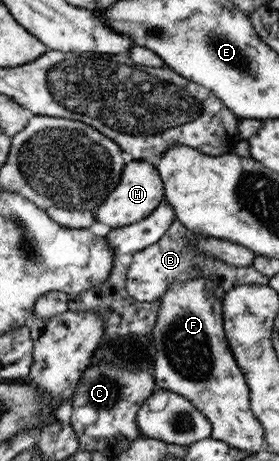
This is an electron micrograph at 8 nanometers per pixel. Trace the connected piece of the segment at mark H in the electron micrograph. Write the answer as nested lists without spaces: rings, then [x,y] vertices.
[[[131,160],[124,164],[116,187],[94,208],[94,217],[98,223],[106,225],[109,229],[118,229],[144,219],[162,199],[162,181],[153,164],[146,160]]]

